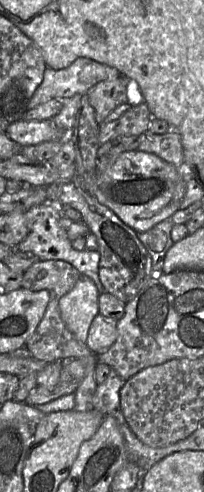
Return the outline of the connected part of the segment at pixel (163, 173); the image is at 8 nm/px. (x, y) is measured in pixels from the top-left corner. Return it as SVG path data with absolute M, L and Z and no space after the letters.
M124 152L97 178L95 198L136 232L146 232L180 209L186 185L178 170L155 154Z

